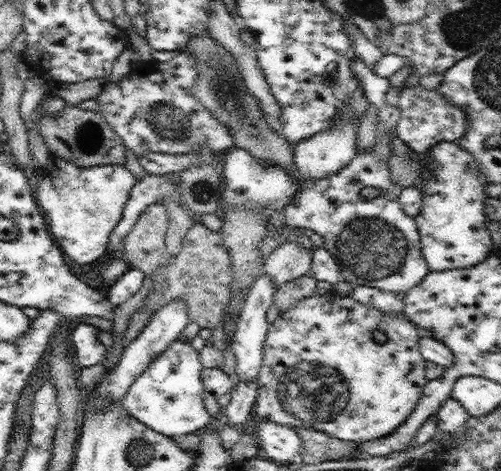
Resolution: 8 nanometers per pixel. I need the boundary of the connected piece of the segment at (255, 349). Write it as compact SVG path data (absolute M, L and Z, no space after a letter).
M260 274L256 277L254 285L250 287L250 293L245 298L244 307L242 308L238 321L236 322L234 335L232 335L232 352L236 358L236 374L234 376L233 388L238 386L242 380L254 380L257 382L258 374L263 362L263 347L266 334L268 333L269 323L266 318L268 307L273 304L273 297L278 289L278 283L272 281L270 275Z

